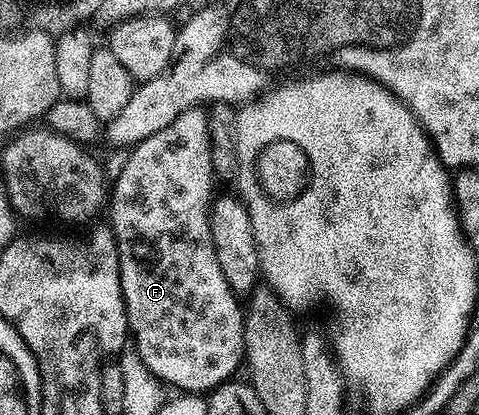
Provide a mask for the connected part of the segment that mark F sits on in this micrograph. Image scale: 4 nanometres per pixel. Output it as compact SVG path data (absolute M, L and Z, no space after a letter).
M193 106L186 110L183 113L180 113L178 117L168 126L164 126L162 130L158 133L152 134L151 137L144 138L143 141L140 141L138 144L133 145L129 149L130 157L122 164L122 169L118 172L118 177L114 180L114 193L112 191L108 196L108 206L110 204L110 221L108 221L109 227L112 229L114 234L114 240L118 243L118 261L120 262L120 282L122 283L122 297L126 303L126 322L128 325L129 335L132 337L133 347L140 354L140 358L144 362L144 366L148 366L148 370L152 370L152 374L158 377L159 381L163 385L171 384L174 387L174 390L181 390L186 394L206 394L211 390L218 387L220 384L225 384L231 379L230 376L238 368L238 360L240 364L240 357L243 355L243 344L242 344L242 326L243 326L243 317L244 317L244 308L243 305L238 305L236 294L231 291L228 286L226 279L224 278L224 272L220 270L220 262L216 262L216 250L212 246L212 234L210 233L210 206L212 203L212 195L210 196L210 191L213 190L214 184L216 185L216 177L214 171L212 170L212 150L210 149L210 117L208 115L207 109L202 106Z

